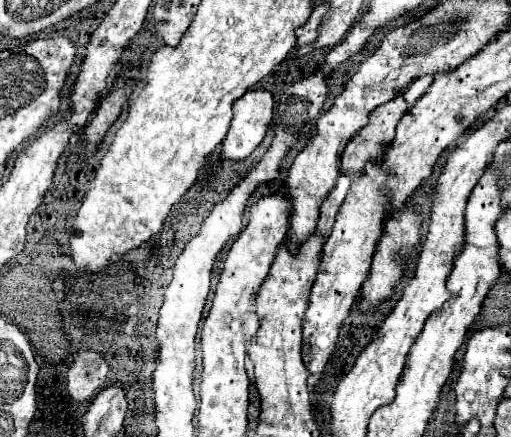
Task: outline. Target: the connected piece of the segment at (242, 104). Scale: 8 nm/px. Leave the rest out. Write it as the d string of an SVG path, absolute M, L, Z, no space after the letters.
M250 89L234 103L230 131L222 143L222 155L232 161L246 159L266 137L274 117L274 95L266 89Z

